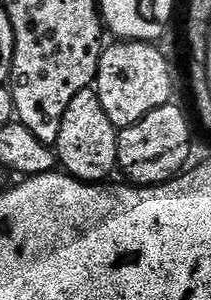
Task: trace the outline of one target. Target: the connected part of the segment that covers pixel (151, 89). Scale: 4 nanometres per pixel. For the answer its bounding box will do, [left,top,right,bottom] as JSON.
[93,39,172,130]

